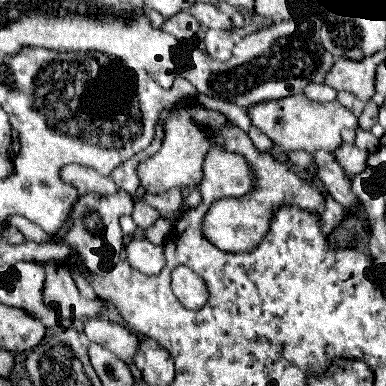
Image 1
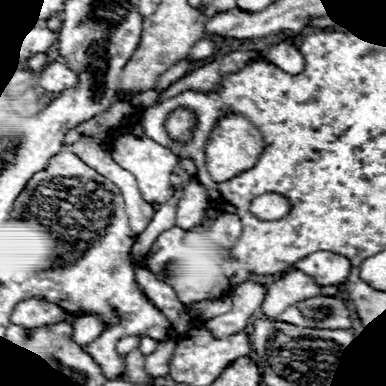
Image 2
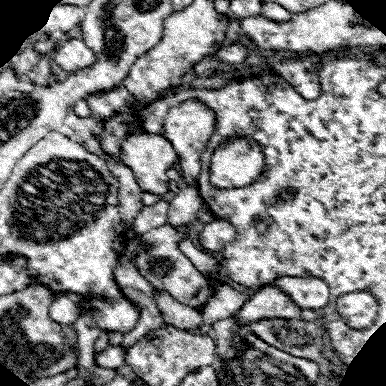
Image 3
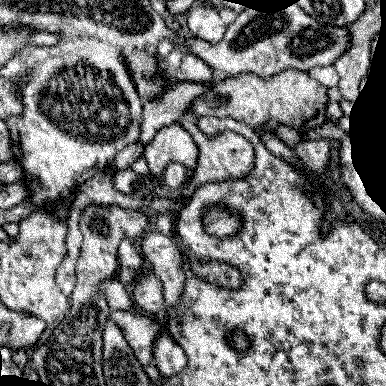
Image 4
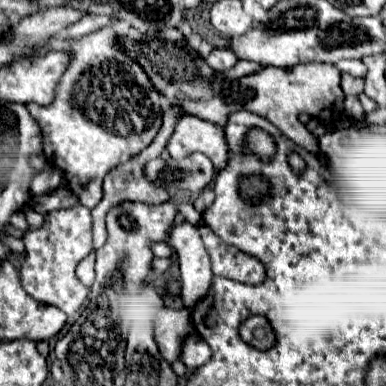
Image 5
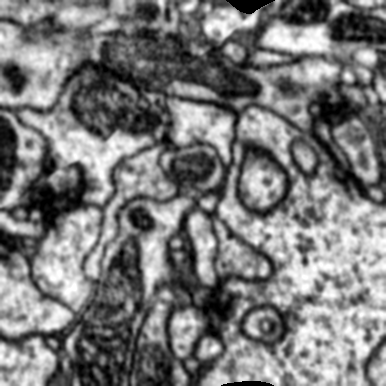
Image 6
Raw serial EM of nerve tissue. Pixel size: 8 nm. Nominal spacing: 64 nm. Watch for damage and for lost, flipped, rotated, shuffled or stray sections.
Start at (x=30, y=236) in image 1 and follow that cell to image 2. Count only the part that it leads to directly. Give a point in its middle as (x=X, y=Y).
(x=126, y=344)

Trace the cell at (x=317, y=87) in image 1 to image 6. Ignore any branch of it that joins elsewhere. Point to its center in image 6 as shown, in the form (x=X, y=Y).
(x=370, y=59)

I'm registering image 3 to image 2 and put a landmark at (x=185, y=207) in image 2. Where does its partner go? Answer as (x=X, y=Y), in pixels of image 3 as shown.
(x=176, y=209)

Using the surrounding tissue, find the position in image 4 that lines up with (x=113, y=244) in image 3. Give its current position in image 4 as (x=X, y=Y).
(x=81, y=170)

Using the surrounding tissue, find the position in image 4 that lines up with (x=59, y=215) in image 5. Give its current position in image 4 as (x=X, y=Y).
(x=37, y=225)

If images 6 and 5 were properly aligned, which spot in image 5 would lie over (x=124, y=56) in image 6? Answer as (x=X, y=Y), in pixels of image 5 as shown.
(x=131, y=49)

